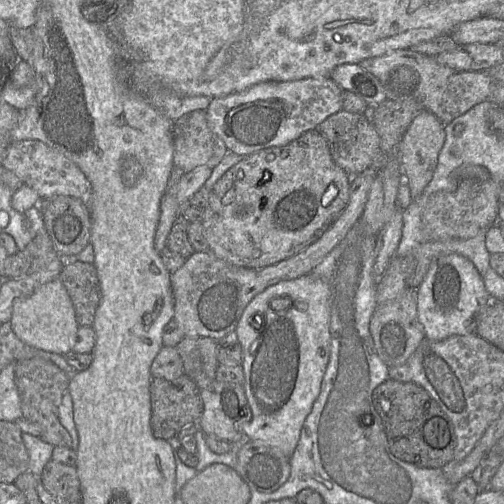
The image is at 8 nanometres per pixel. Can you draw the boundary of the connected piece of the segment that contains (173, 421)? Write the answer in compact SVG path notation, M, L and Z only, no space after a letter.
M186 375L171 380L153 377L150 384L150 423L154 437L168 441L187 425L198 423L203 411L200 391Z

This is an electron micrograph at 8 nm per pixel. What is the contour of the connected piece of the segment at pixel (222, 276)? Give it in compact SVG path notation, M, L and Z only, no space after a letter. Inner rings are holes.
M368 169L357 175L351 181L349 203L334 224L304 250L285 260L263 268L247 268L222 260L210 251L195 251L186 258L183 266L171 273L173 319L178 322L185 336L209 337L219 341L230 332L235 332L244 309L257 294L281 281L310 274L359 221L378 171Z

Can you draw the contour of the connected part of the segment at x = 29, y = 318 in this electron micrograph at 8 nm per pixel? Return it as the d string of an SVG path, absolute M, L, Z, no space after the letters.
M59 278L39 286L31 295L14 301L11 327L25 344L52 353L65 355L79 328L72 301Z

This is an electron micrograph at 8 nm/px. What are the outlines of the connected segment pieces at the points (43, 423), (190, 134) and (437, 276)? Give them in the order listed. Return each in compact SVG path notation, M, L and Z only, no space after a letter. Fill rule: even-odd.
M34 357L16 363L14 380L21 400L22 417L39 425L41 440L54 447L71 448L72 439L70 434L61 425L58 416L58 409L68 388L70 377L52 361Z
M203 110L173 121L173 139L174 168L185 173L201 165L215 168L228 152L224 141L210 129Z
M457 253L434 259L416 293L418 319L424 328L425 337L432 341L475 333L477 316L491 300L484 279L475 265Z

